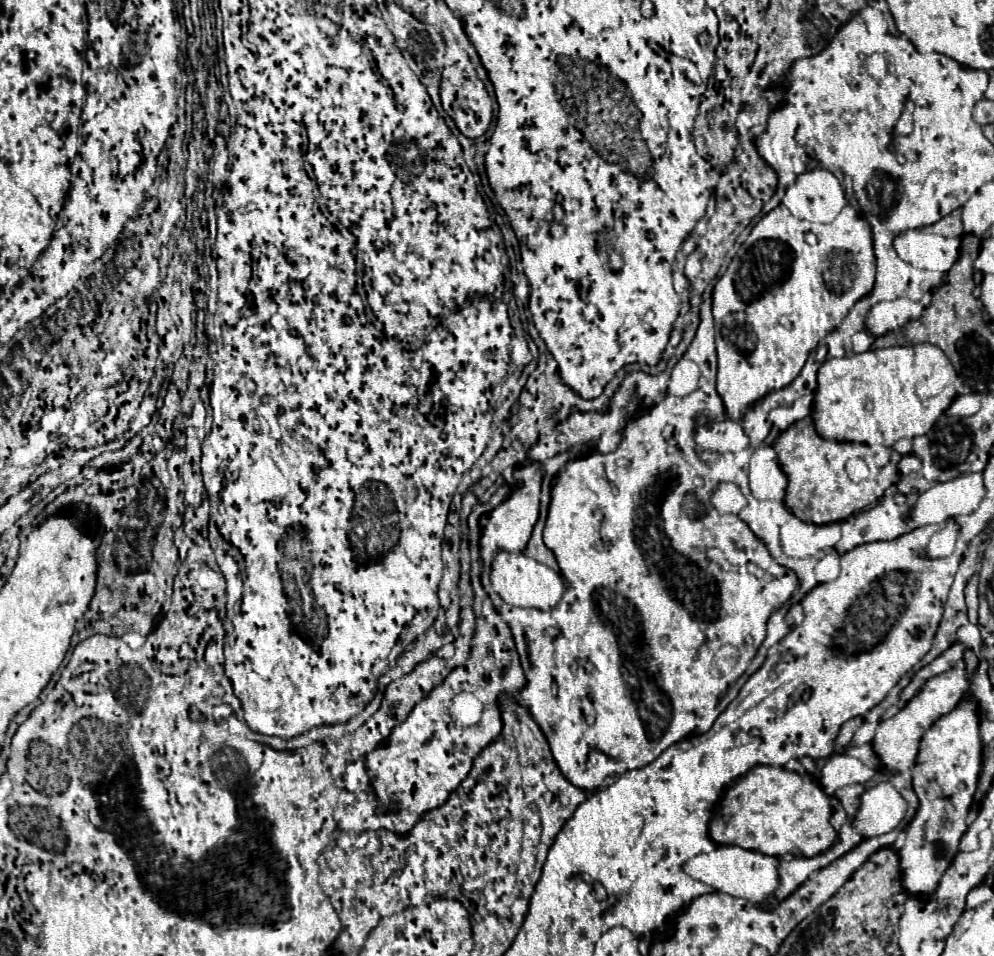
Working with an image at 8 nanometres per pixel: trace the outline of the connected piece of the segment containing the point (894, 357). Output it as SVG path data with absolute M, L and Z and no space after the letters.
M930 343L828 359L818 371L816 427L822 437L838 443L880 443L886 447L894 447L898 439L924 435L956 399L950 369L954 367L942 349Z

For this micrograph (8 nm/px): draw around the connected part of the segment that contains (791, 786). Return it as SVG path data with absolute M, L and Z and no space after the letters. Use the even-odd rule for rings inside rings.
M762 765L726 791L720 809L724 825L717 825L715 817L709 833L718 845L737 845L774 857L782 857L796 847L806 857L816 857L836 843L830 815L830 801L818 779L778 765Z

